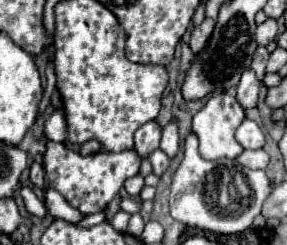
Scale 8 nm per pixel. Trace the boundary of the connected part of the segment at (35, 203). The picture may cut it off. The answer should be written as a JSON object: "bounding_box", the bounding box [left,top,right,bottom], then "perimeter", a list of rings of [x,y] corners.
{"bounding_box":[20,185,46,217],"perimeter":[[[22,185],[22,187],[20,187],[20,195],[22,195],[24,203],[26,203],[26,209],[28,209],[32,215],[36,215],[36,217],[44,217],[44,215],[46,215],[44,203],[34,195],[34,191],[32,191],[30,187]]]}

